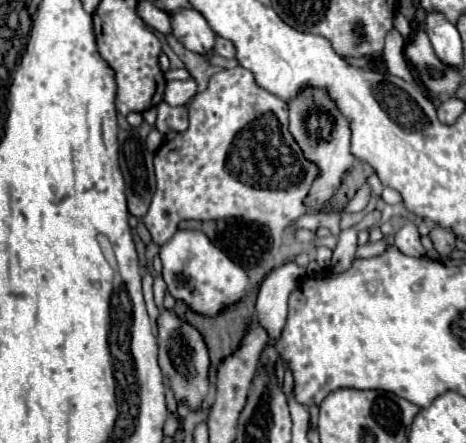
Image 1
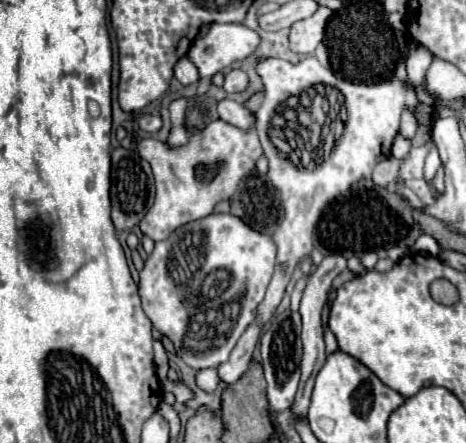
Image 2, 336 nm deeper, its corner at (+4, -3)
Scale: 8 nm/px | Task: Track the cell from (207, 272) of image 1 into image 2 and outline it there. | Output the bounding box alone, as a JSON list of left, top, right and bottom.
[139,212,277,368]

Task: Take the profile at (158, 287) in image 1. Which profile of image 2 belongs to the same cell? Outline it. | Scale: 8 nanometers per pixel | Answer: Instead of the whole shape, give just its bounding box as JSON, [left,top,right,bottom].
[155,342,169,380]

